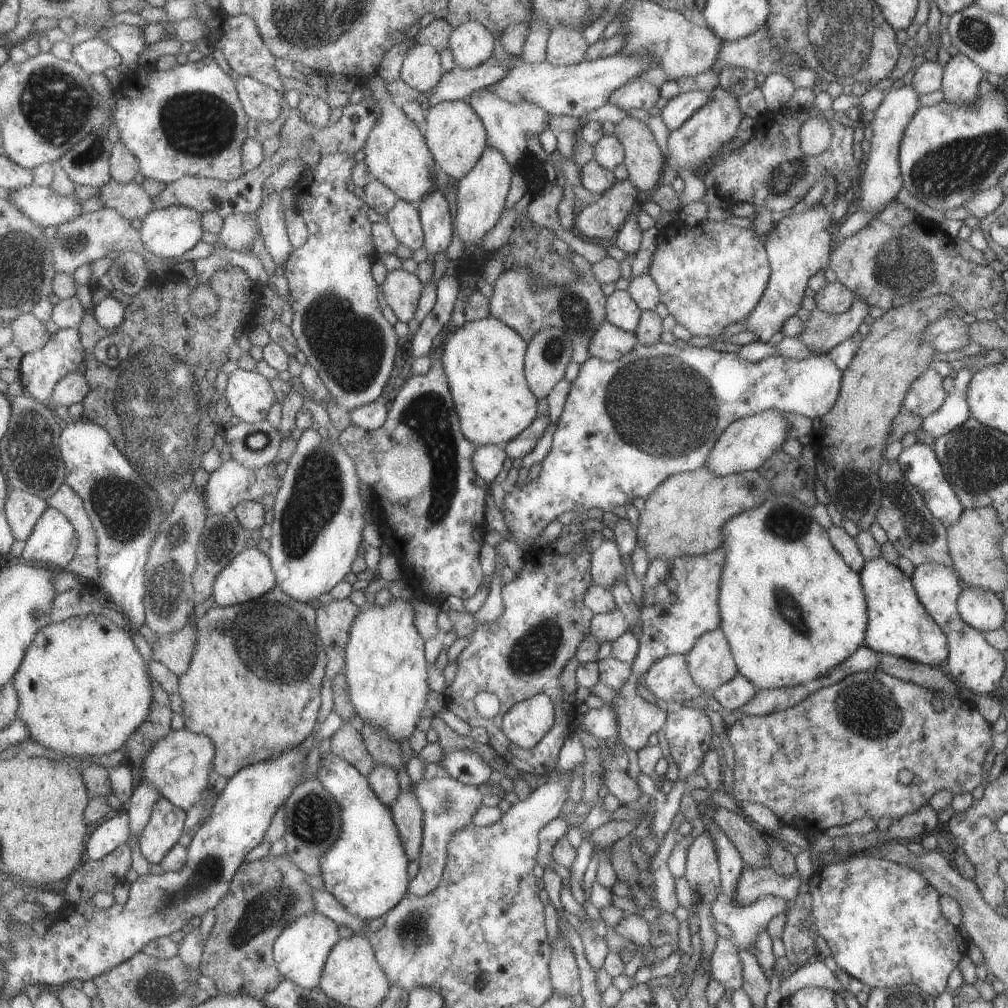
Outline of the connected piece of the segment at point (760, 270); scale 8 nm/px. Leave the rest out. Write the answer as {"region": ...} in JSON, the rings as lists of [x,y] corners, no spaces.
{"region":[[[707,218],[697,228],[685,228],[681,221],[675,221],[658,230],[657,246],[648,268],[648,275],[655,281],[658,297],[673,316],[677,325],[683,326],[692,335],[709,336],[721,339],[726,334],[725,326],[734,322],[743,322],[744,318],[759,302],[770,275],[769,261],[764,244],[755,231],[723,221]]]}

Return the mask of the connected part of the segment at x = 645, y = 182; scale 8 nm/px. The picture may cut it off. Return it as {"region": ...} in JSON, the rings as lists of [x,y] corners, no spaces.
{"region":[[[625,117],[614,124],[614,133],[624,150],[623,164],[628,179],[641,198],[660,184],[664,160],[649,127],[633,117]]]}

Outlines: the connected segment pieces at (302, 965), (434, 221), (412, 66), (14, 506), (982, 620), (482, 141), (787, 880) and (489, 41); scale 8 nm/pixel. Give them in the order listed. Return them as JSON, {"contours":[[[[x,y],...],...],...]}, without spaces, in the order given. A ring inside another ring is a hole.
{"contours":[[[[309,911],[305,916],[297,918],[282,934],[277,937],[274,944],[274,957],[279,970],[287,979],[294,980],[302,987],[314,989],[320,986],[327,959],[335,945],[341,940],[339,923],[319,911]]],[[[439,188],[422,198],[417,206],[426,234],[427,262],[431,264],[437,252],[449,248],[453,240],[453,228],[455,229],[453,222],[455,221],[451,216],[451,206],[447,202],[447,196]]],[[[417,44],[404,60],[401,78],[411,88],[429,94],[446,72],[441,53],[435,45]]],[[[11,489],[6,502],[6,515],[16,540],[27,541],[41,515],[48,508],[49,503],[46,499],[19,489]]],[[[965,585],[959,591],[956,607],[961,620],[980,633],[1001,627],[1006,613],[999,595]]],[[[469,100],[443,101],[426,114],[426,139],[437,166],[457,180],[466,177],[479,162],[488,144],[488,132],[482,118]]],[[[770,866],[744,867],[741,874],[738,874],[732,902],[737,907],[744,907],[764,896],[776,896],[788,902],[798,895],[799,885],[797,874],[784,877],[778,875]]],[[[469,21],[455,29],[450,40],[453,63],[474,69],[493,56],[497,34],[482,22]]]]}

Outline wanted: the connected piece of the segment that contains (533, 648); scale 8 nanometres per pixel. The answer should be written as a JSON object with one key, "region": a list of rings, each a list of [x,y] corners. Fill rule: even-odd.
{"region":[[[581,538],[578,551],[567,554],[552,552],[552,554],[531,554],[524,563],[523,568],[510,583],[502,587],[503,598],[502,615],[491,621],[483,623],[469,638],[469,644],[458,655],[458,675],[446,688],[443,694],[447,712],[453,712],[466,720],[471,726],[483,726],[489,734],[489,745],[493,747],[503,758],[517,766],[523,774],[529,773],[543,780],[555,769],[558,762],[558,752],[562,748],[561,742],[569,734],[569,716],[563,710],[563,690],[559,684],[559,674],[565,662],[575,654],[578,646],[590,634],[590,620],[593,611],[585,606],[583,595],[592,584],[590,579],[589,558],[592,548],[585,547],[585,539]],[[481,691],[497,693],[502,700],[502,712],[494,719],[485,719],[478,714],[474,701],[476,694]],[[547,693],[555,703],[555,724],[545,738],[535,748],[522,749],[513,744],[503,730],[504,714],[515,704],[533,698],[535,695]]]}

